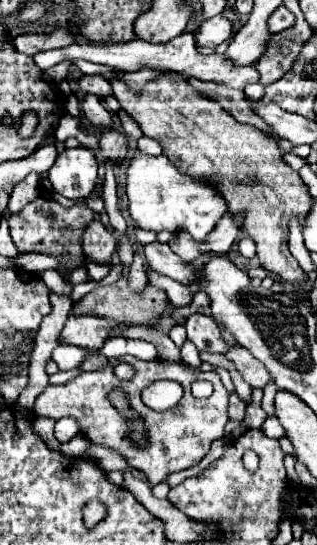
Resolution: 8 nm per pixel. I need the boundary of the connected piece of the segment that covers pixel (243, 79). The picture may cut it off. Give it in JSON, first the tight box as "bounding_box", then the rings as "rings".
{"bounding_box":[33,33,259,89],"rings":[[[183,33],[179,37],[175,37],[173,41],[165,43],[165,45],[153,45],[141,39],[133,39],[129,43],[117,43],[117,45],[67,45],[63,49],[51,49],[51,51],[41,51],[37,55],[33,55],[33,61],[37,67],[41,69],[49,69],[65,59],[85,59],[91,63],[99,63],[99,65],[109,65],[109,67],[117,67],[123,71],[139,71],[143,67],[153,67],[153,69],[173,69],[185,77],[195,77],[201,81],[217,81],[219,85],[225,87],[237,87],[243,89],[249,83],[257,83],[259,81],[259,73],[255,67],[249,69],[233,69],[233,65],[225,65],[225,61],[221,61],[221,55],[213,53],[213,55],[201,55],[195,49],[195,41],[191,33]]]}

